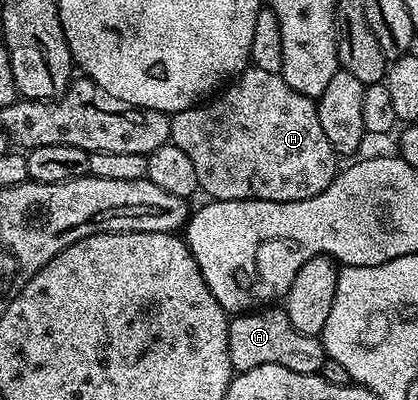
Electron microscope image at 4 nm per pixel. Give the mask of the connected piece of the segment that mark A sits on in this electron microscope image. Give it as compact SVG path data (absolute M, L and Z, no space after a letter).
M261 307L233 316L228 323L228 350L236 373L262 367L262 363L278 363L278 367L290 367L290 371L319 374L326 360L323 341L319 337L302 335L280 307Z

